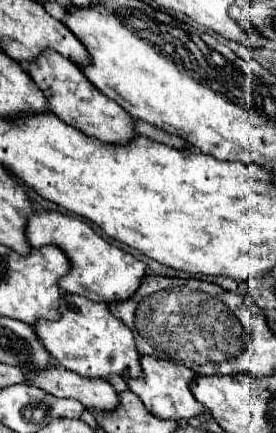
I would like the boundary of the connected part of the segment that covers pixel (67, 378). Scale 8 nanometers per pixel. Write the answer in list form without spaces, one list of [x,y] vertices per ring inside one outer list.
[[[54,367],[54,371],[46,371],[46,375],[26,375],[26,379],[54,397],[76,399],[86,409],[112,413],[122,405],[118,391],[110,383],[80,379],[80,375],[74,375],[74,371],[66,371],[62,367]]]

